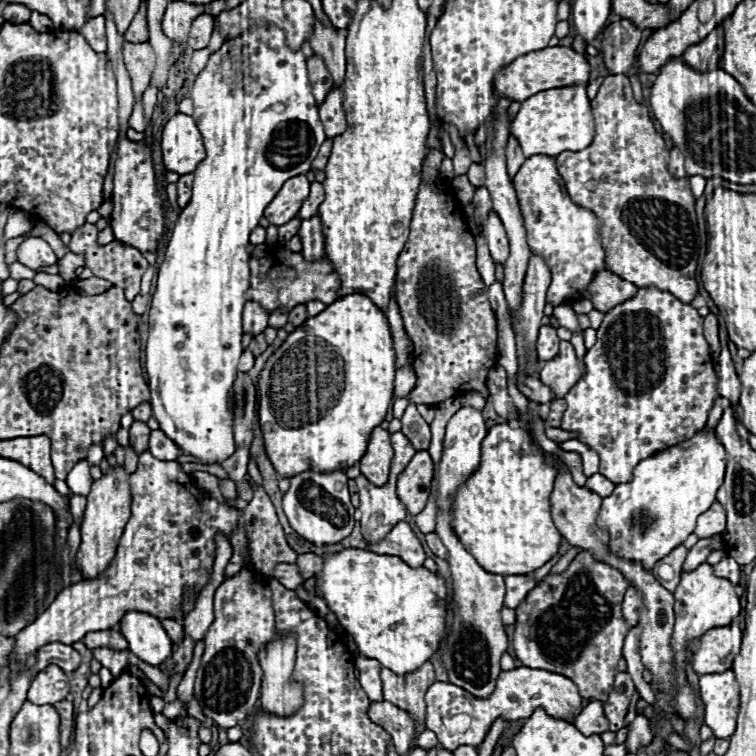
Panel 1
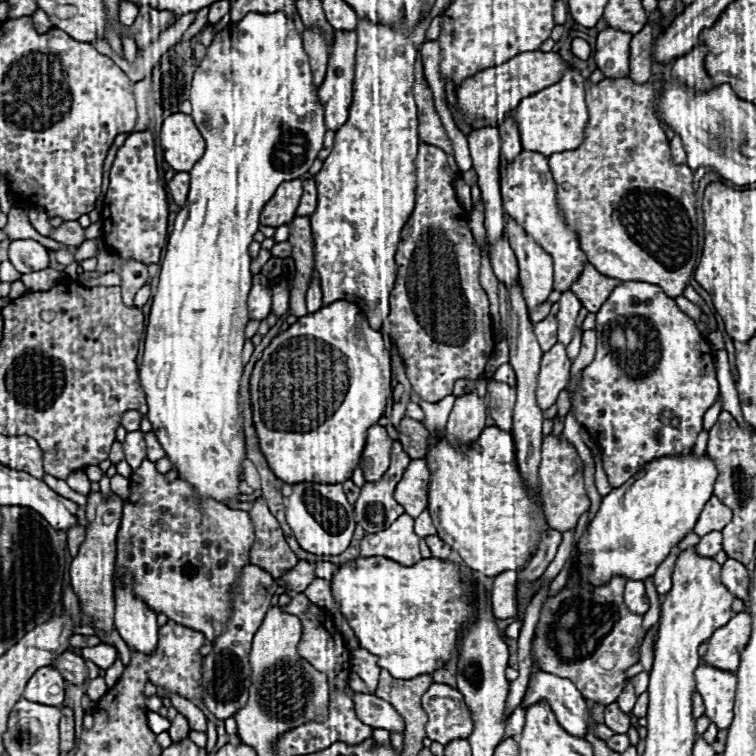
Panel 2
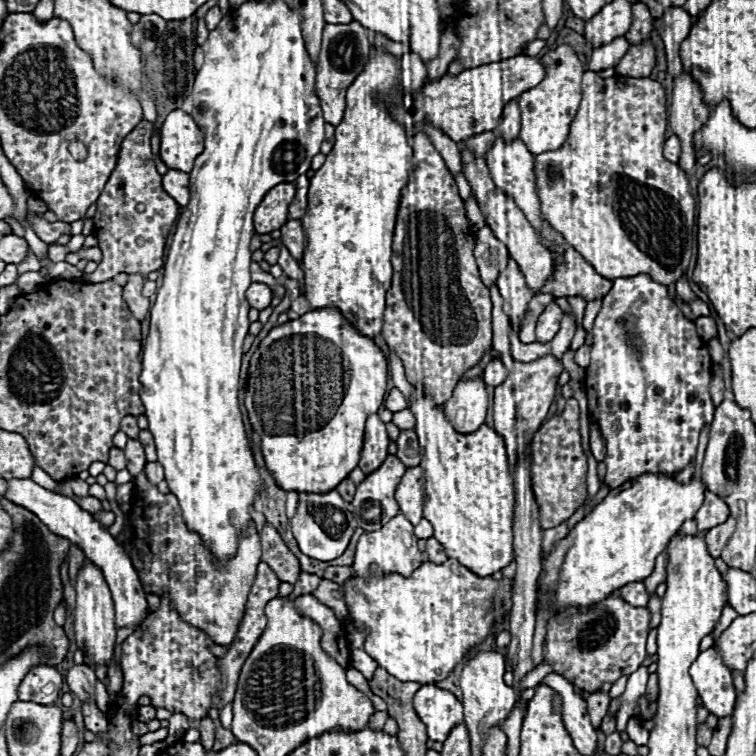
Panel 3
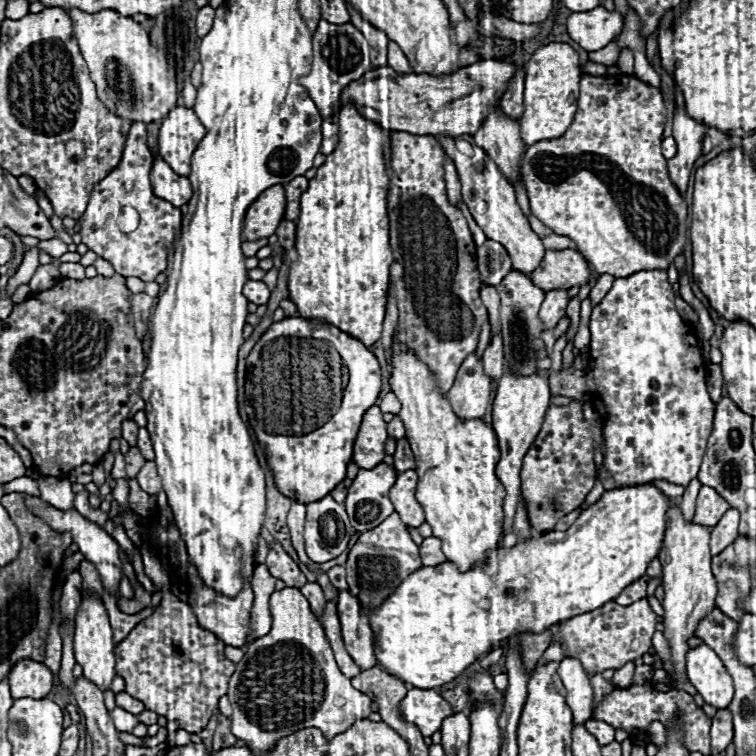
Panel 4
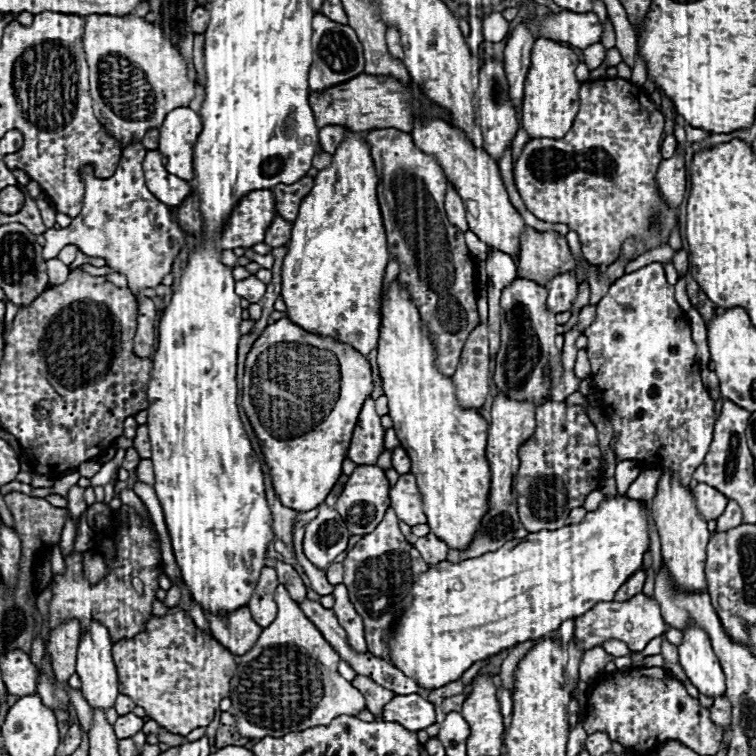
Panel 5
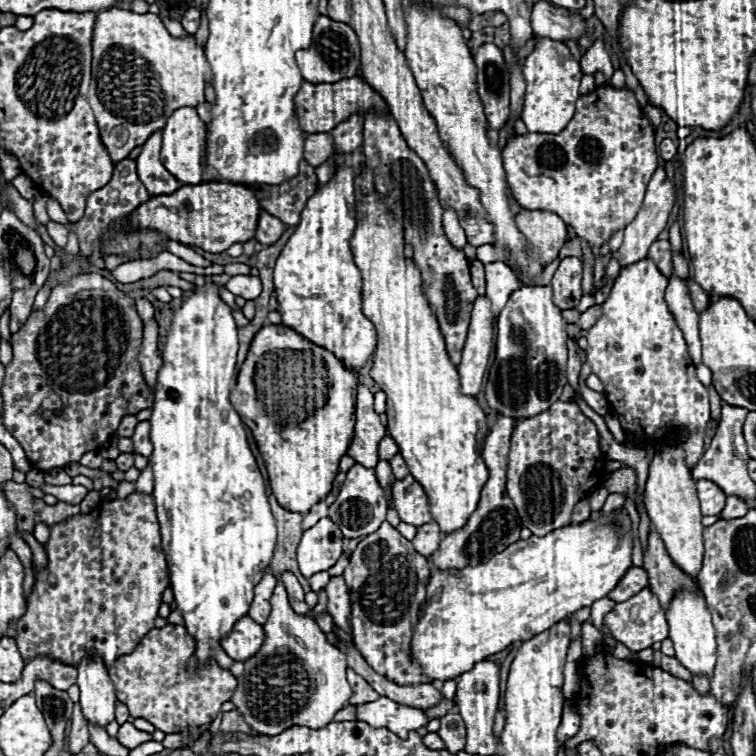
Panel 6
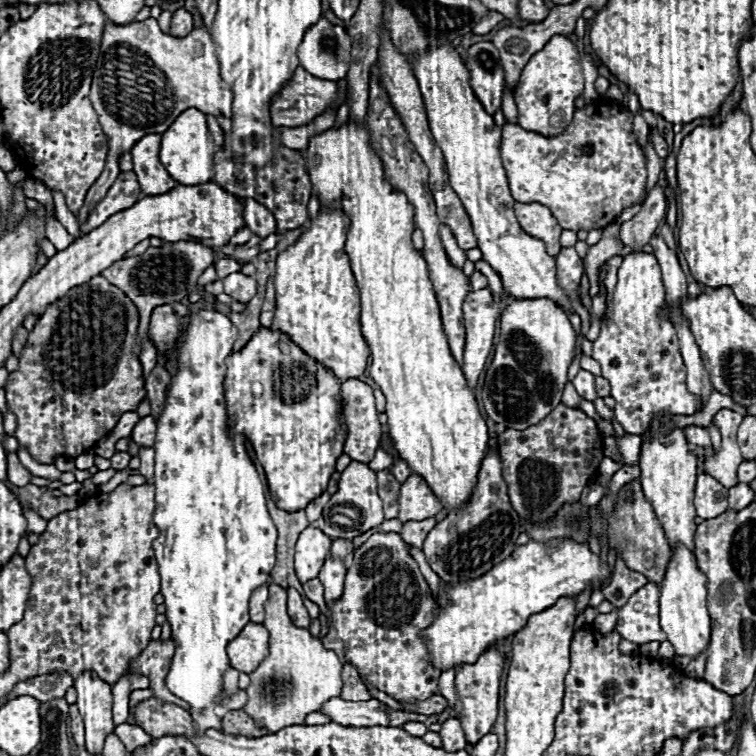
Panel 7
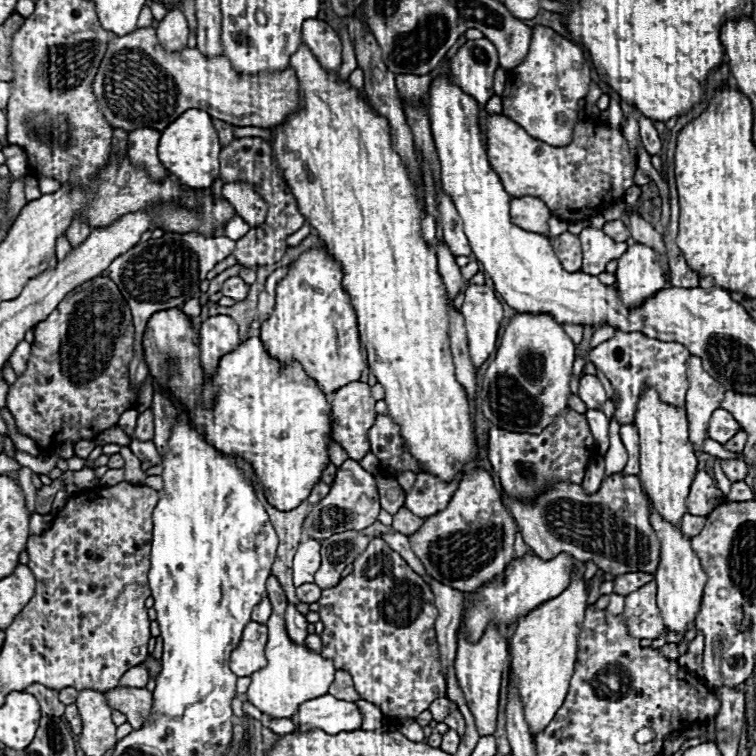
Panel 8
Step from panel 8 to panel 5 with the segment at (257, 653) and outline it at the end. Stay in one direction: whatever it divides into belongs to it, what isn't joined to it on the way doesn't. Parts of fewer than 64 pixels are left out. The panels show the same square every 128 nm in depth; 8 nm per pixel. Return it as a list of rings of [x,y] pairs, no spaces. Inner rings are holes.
[[[238,608],[230,616],[210,616],[206,614],[212,636],[228,648],[234,656],[244,656],[256,644],[262,628],[252,620],[248,608]]]

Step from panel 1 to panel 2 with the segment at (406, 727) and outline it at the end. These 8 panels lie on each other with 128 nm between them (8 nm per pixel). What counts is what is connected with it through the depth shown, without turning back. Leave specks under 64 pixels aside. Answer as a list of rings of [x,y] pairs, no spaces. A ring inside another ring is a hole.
[[[352,692],[352,700],[354,700],[354,712],[364,724],[368,724],[372,728],[384,728],[388,732],[404,730],[400,714],[382,698],[378,698],[374,694]]]

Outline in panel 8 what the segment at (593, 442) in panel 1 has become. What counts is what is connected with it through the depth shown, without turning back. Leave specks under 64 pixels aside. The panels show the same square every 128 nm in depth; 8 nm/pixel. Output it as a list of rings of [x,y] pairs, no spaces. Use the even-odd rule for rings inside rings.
[[[634,244],[618,260],[616,288],[626,306],[638,306],[654,292],[666,286],[666,276],[660,264],[660,254],[646,246]],[[616,332],[614,338],[590,350],[590,362],[598,366],[606,374],[606,378],[612,382],[612,386],[618,390],[620,400],[616,408],[616,418],[620,424],[634,422],[634,408],[646,384],[656,388],[660,392],[660,398],[666,404],[684,408],[684,396],[688,390],[688,378],[686,378],[688,358],[690,358],[690,352],[686,350],[686,346],[674,344],[674,342],[650,340],[642,336],[640,332]]]

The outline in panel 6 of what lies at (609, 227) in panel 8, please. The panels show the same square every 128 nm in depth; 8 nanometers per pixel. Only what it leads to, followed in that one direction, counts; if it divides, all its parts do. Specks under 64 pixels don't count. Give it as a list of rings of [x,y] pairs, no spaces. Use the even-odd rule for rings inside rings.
[[[660,166],[660,168],[654,172],[654,176],[652,176],[652,180],[650,180],[650,184],[648,184],[646,198],[644,198],[644,204],[642,204],[638,216],[636,216],[636,218],[626,226],[626,230],[624,230],[624,242],[622,242],[620,250],[618,250],[618,254],[620,254],[620,264],[622,264],[622,266],[632,264],[632,262],[638,262],[638,260],[642,260],[642,258],[648,256],[650,244],[658,240],[658,234],[660,234],[660,232],[666,228],[666,224],[668,224],[668,216],[670,216],[672,206],[674,206],[674,184],[672,184],[672,180],[666,178],[664,168]]]

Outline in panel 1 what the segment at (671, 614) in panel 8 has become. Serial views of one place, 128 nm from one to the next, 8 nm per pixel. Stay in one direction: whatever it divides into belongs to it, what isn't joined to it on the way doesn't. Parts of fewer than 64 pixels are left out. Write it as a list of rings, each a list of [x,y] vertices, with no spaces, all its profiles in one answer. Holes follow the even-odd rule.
[[[726,670],[726,672],[720,672],[720,674],[702,674],[700,676],[700,694],[702,694],[702,702],[706,704],[704,724],[708,724],[712,728],[716,738],[730,738],[734,728],[736,728],[736,714],[738,714],[738,702],[740,702],[740,690],[738,690],[738,682],[734,678],[734,672]]]

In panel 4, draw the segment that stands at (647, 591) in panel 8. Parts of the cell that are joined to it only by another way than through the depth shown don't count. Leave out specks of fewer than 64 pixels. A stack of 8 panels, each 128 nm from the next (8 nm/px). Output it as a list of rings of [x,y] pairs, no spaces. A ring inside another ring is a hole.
[[[642,598],[630,606],[620,606],[614,602],[604,604],[594,612],[586,612],[574,616],[562,624],[554,632],[554,640],[564,642],[566,656],[578,658],[588,674],[604,672],[608,668],[620,668],[626,662],[634,662],[644,656],[652,646],[652,636],[656,632],[656,614],[650,608],[648,600]]]

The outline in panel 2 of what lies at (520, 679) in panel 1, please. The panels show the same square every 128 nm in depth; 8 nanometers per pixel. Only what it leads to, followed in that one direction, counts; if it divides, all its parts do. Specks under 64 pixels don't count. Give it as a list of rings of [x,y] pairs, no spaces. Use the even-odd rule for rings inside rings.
[[[538,672],[530,680],[530,692],[522,704],[528,708],[540,700],[548,700],[564,730],[578,738],[586,736],[590,726],[588,702],[570,680],[554,676],[550,672]],[[430,684],[422,696],[422,708],[428,714],[428,738],[448,744],[456,738],[468,738],[472,732],[470,712],[462,694],[448,684]]]

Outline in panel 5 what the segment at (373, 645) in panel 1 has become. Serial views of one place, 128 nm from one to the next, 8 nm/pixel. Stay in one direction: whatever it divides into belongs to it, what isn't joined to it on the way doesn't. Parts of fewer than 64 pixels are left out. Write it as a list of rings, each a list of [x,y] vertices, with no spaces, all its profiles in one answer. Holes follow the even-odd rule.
[[[616,496],[614,500],[604,500],[594,512],[588,512],[580,524],[528,534],[516,546],[506,542],[500,550],[464,560],[462,564],[450,564],[446,560],[434,564],[418,576],[418,584],[412,586],[406,598],[408,608],[398,618],[394,632],[388,634],[390,662],[430,690],[456,682],[474,662],[486,660],[520,642],[538,640],[556,630],[562,620],[582,616],[598,602],[610,602],[614,592],[640,570],[648,544],[648,512],[638,500]]]

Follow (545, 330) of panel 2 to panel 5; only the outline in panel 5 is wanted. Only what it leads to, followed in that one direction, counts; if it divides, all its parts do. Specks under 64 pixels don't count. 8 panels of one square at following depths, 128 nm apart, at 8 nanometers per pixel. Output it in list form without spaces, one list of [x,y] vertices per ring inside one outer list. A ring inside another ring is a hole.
[[[562,272],[552,278],[550,294],[548,294],[548,308],[554,314],[566,312],[572,308],[578,294],[578,280],[574,272]]]

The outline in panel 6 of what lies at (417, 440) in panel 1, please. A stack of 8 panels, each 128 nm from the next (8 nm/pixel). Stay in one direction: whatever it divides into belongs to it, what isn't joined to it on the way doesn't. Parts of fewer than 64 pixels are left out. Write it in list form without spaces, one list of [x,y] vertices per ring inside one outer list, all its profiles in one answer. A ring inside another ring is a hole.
[[[394,456],[392,460],[390,460],[390,466],[392,466],[392,474],[396,476],[396,480],[402,480],[402,478],[406,478],[410,472],[408,472],[408,468],[406,468],[406,462],[402,460],[402,456]]]

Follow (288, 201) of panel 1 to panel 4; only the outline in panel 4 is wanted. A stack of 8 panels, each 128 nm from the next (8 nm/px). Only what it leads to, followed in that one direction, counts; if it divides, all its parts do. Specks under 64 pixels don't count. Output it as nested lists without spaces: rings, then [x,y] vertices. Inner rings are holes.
[[[276,184],[274,188],[262,192],[246,210],[242,240],[256,242],[262,238],[270,238],[284,218],[284,206],[286,196],[282,192],[282,184]]]

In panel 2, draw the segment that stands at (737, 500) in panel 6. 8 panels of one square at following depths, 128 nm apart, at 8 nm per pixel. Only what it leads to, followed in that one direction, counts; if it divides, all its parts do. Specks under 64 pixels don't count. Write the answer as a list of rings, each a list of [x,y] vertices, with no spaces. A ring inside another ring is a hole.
[[[710,532],[702,536],[702,540],[696,544],[696,552],[706,558],[716,556],[720,550],[722,550],[722,532]]]

